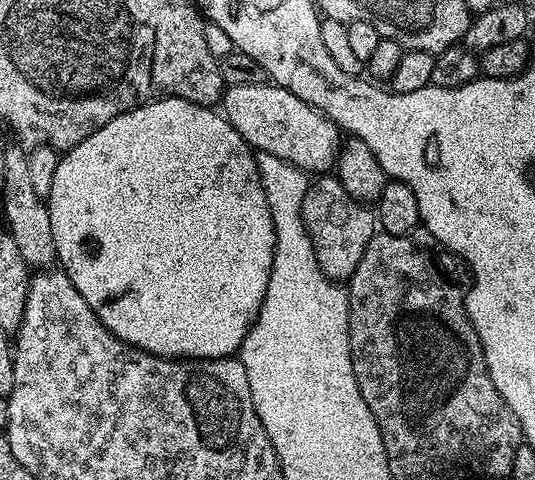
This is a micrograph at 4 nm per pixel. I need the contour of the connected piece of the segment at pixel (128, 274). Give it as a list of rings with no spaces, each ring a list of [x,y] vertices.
[[[165,96],[118,114],[118,118],[106,122],[106,126],[94,130],[90,138],[78,142],[78,146],[67,149],[61,155],[58,170],[54,170],[54,186],[50,186],[46,203],[50,210],[50,230],[54,230],[59,267],[70,278],[70,282],[74,282],[74,290],[86,298],[86,306],[94,310],[100,322],[119,340],[141,348],[143,352],[169,358],[222,360],[239,353],[266,298],[276,235],[274,222],[270,218],[270,206],[266,206],[266,190],[262,190],[262,178],[258,174],[256,152],[219,111],[177,96]]]

